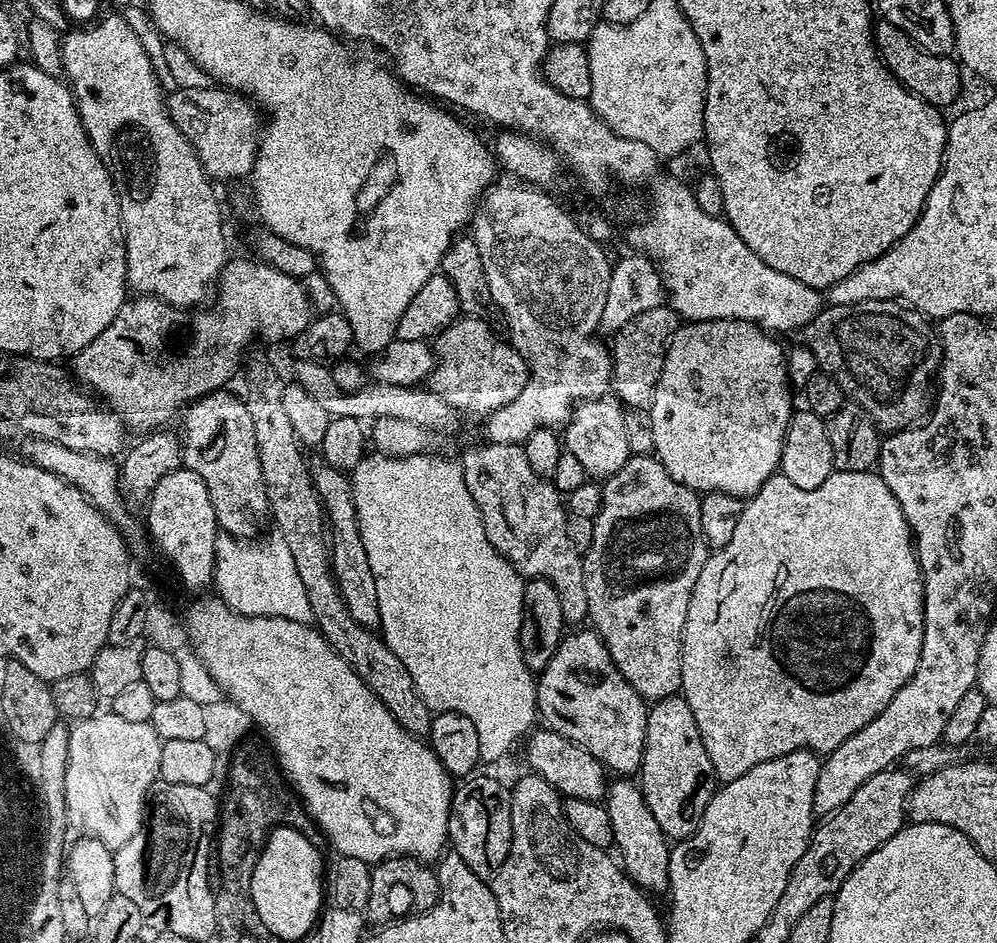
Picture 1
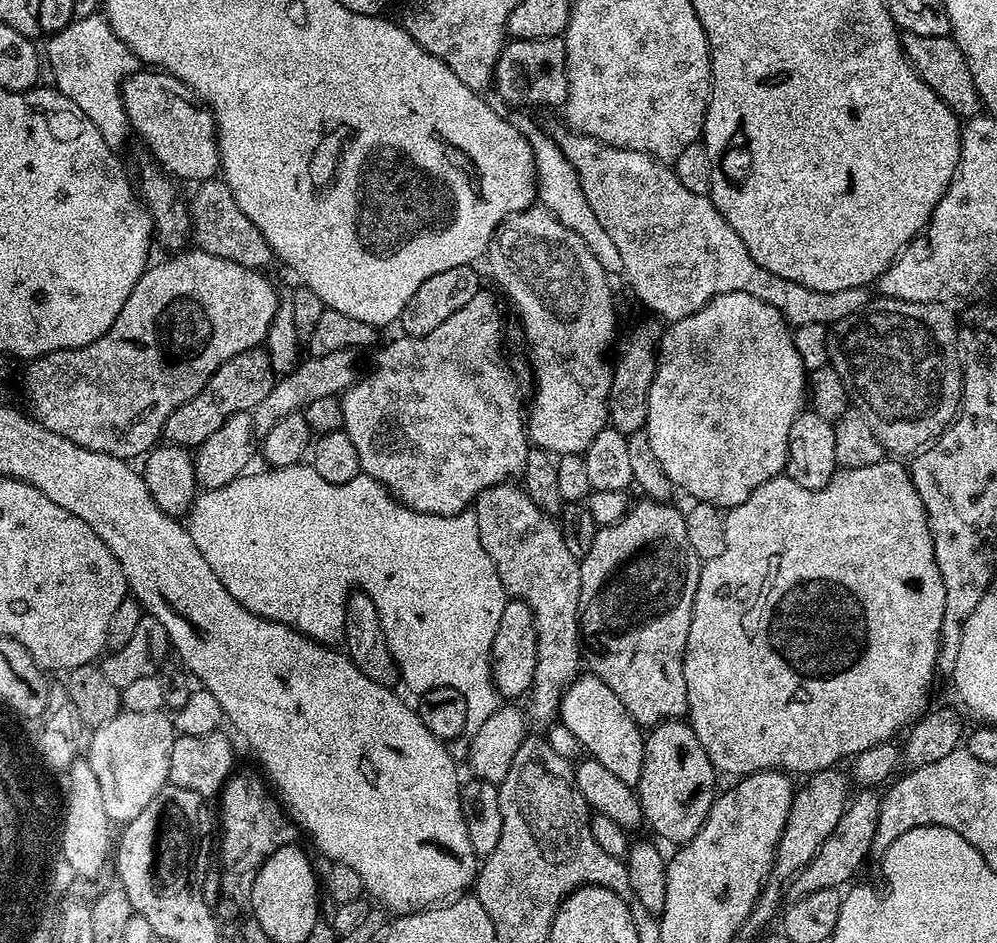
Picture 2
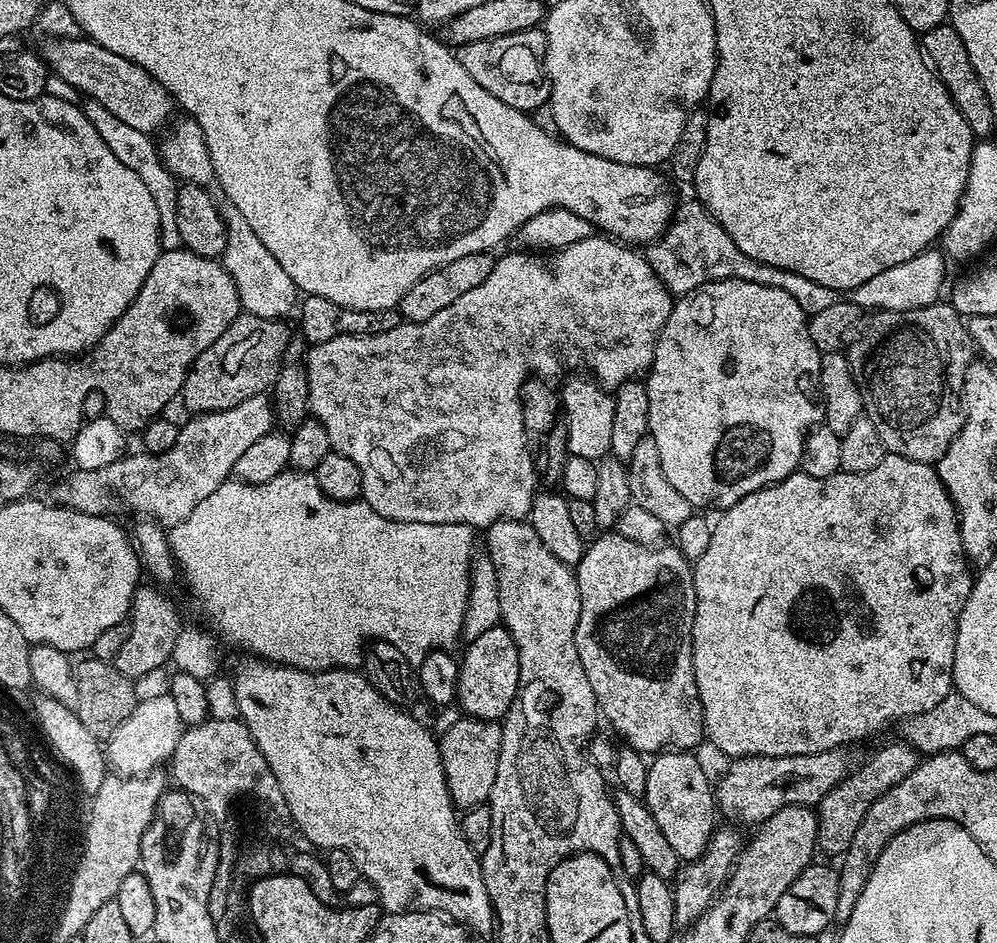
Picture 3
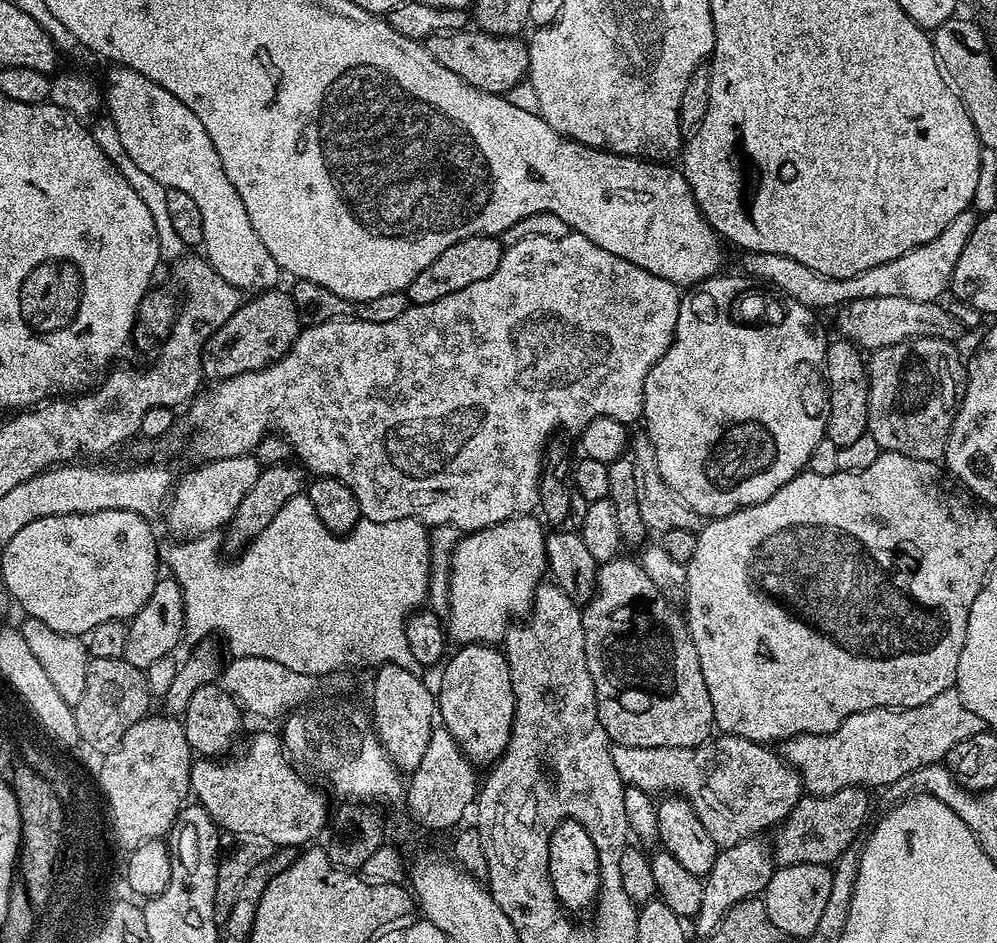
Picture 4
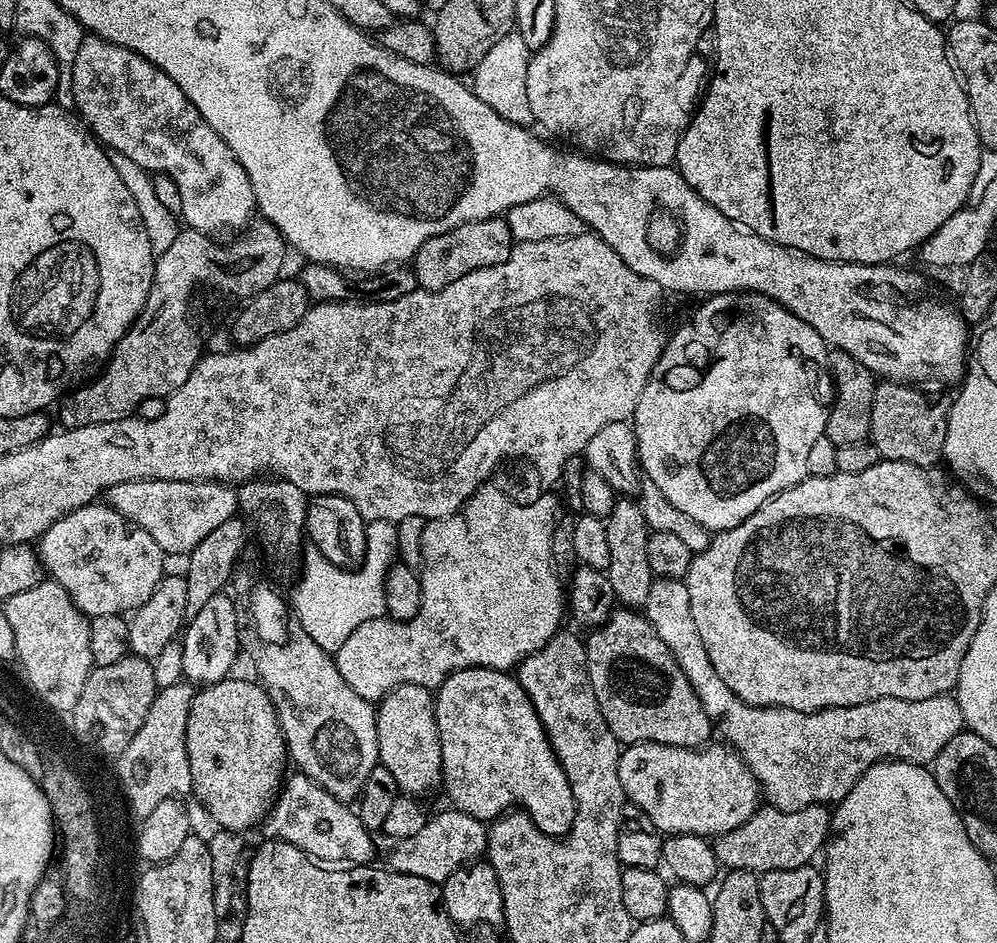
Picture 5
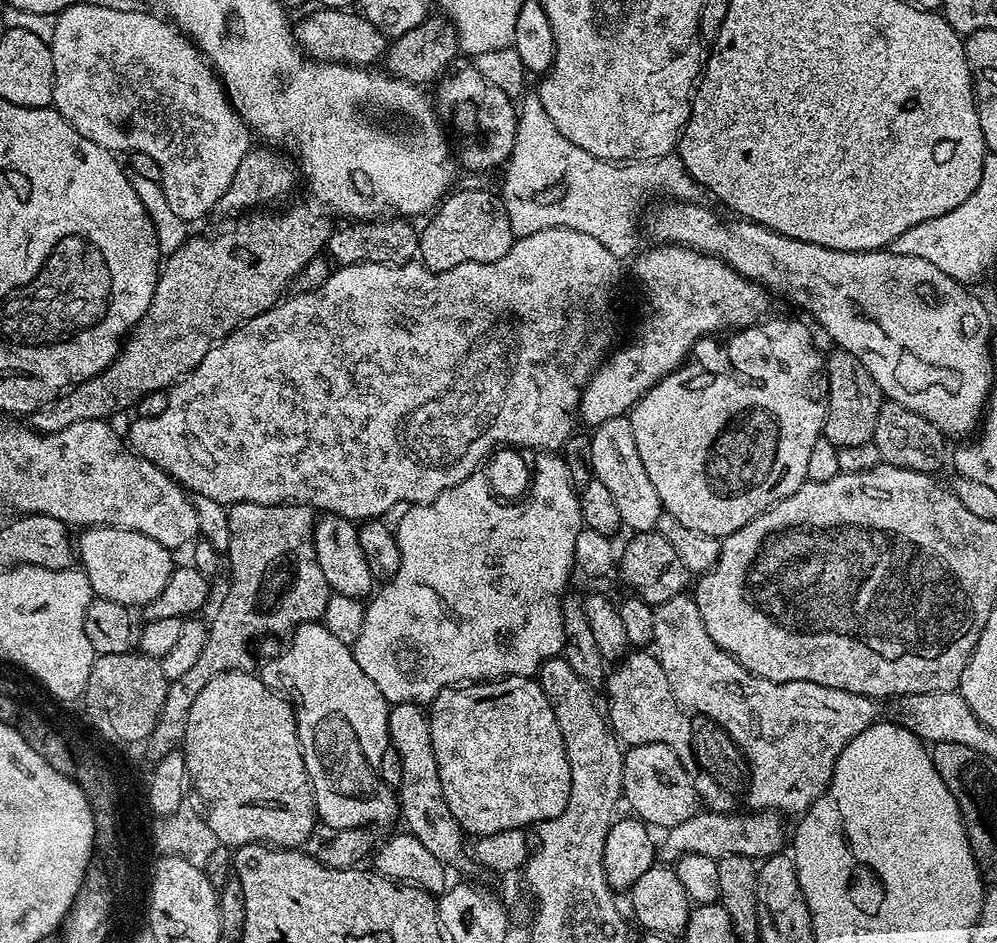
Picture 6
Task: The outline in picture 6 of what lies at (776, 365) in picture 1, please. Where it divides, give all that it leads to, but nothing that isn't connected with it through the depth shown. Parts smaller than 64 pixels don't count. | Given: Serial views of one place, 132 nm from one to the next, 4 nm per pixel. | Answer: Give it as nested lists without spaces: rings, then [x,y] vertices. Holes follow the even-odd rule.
[[[768,319],[733,331],[729,340],[698,340],[690,358],[632,407],[638,458],[658,490],[661,509],[678,518],[686,530],[717,538],[734,534],[808,480],[806,461],[823,433],[828,409],[826,360],[812,345],[812,332],[802,321]]]

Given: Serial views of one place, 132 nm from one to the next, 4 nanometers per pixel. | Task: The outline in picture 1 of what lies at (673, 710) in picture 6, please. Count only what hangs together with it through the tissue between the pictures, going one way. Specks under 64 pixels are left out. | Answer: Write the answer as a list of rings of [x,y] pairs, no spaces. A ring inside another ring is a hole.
[[[629,455],[626,466],[618,470],[618,474],[609,476],[603,481],[602,506],[599,514],[596,515],[592,525],[594,526],[594,542],[590,542],[590,550],[583,553],[584,581],[586,582],[586,606],[588,607],[588,620],[591,627],[602,638],[606,650],[610,650],[610,658],[614,666],[638,690],[638,694],[644,697],[645,701],[655,702],[675,696],[680,692],[682,682],[682,666],[680,665],[680,643],[684,637],[684,627],[686,626],[686,610],[690,606],[690,594],[694,590],[694,582],[698,582],[698,574],[702,574],[702,566],[708,561],[710,549],[702,534],[702,522],[700,521],[700,496],[693,490],[687,488],[682,482],[670,478],[670,474],[662,467],[655,455],[646,456]]]

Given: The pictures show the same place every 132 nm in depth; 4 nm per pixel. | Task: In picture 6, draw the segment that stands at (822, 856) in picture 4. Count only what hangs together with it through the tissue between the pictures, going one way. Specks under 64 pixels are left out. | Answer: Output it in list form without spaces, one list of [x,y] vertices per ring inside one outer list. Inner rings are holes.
[[[697,810],[686,822],[678,822],[678,826],[667,829],[663,833],[664,837],[658,840],[658,856],[661,861],[675,862],[681,860],[686,854],[703,854],[705,858],[721,860],[730,854],[742,854],[746,858],[763,862],[770,856],[779,856],[786,848],[786,832],[784,836],[785,817],[779,812],[767,810],[752,810],[749,816],[739,816],[736,812],[716,812],[720,810]]]

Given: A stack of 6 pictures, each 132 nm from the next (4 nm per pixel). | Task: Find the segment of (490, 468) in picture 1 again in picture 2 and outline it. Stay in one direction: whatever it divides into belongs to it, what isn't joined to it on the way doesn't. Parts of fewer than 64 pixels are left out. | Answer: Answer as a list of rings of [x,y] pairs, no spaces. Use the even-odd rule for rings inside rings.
[[[509,482],[483,488],[475,498],[474,511],[482,550],[490,554],[490,562],[494,564],[494,570],[498,570],[498,578],[502,578],[504,591],[511,599],[526,602],[526,606],[530,606],[532,611],[538,642],[538,666],[534,666],[534,682],[530,689],[532,712],[538,719],[548,720],[559,713],[560,699],[564,696],[564,691],[572,685],[582,668],[580,561],[574,558],[574,554],[570,554],[570,550],[566,550],[559,523],[549,513],[534,506],[534,502],[524,493],[523,487],[516,485],[515,488],[514,485],[515,483]]]

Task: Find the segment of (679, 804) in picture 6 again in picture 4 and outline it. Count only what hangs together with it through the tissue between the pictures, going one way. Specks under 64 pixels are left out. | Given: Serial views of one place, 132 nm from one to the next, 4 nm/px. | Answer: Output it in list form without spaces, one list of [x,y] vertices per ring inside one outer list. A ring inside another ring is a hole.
[[[720,734],[705,740],[696,748],[612,744],[612,757],[614,770],[618,770],[622,782],[627,787],[653,794],[683,796],[694,806],[698,818],[702,818],[702,826],[706,826],[710,838],[714,838],[720,848],[729,848],[743,840],[759,837],[763,828],[775,829],[783,824],[790,810],[794,810],[801,796],[805,795],[800,775],[785,762],[779,751],[772,749],[771,752],[770,749],[771,747],[757,744],[755,740]]]

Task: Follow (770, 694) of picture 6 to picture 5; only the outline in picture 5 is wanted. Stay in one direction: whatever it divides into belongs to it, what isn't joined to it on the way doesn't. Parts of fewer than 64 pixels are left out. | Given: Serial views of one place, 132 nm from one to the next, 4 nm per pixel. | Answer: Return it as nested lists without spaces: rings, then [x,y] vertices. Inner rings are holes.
[[[653,579],[650,586],[650,594],[646,598],[642,612],[643,615],[647,616],[650,626],[654,626],[658,638],[662,638],[662,642],[666,642],[670,654],[674,654],[674,658],[678,662],[682,674],[686,674],[690,686],[694,686],[694,694],[698,694],[698,702],[702,702],[702,710],[706,710],[713,729],[719,735],[721,732],[725,736],[721,737],[731,747],[735,748],[736,753],[744,759],[746,766],[754,774],[756,781],[760,783],[760,791],[763,799],[771,807],[782,810],[783,812],[802,810],[806,806],[814,806],[815,804],[823,804],[825,806],[839,804],[842,798],[846,798],[846,794],[850,794],[850,790],[854,790],[854,782],[858,782],[858,778],[862,778],[862,774],[866,774],[866,770],[880,760],[905,760],[911,764],[931,765],[932,761],[935,760],[938,753],[942,750],[942,746],[946,746],[946,742],[950,742],[950,738],[954,738],[954,734],[965,731],[964,715],[960,709],[960,704],[956,701],[955,695],[952,694],[935,696],[934,698],[922,698],[921,700],[878,698],[874,702],[862,702],[858,706],[824,708],[820,712],[803,712],[802,710],[790,710],[789,708],[759,708],[753,704],[747,704],[746,702],[742,702],[742,698],[738,698],[738,694],[734,694],[734,690],[730,690],[730,686],[726,686],[726,682],[722,682],[722,678],[718,678],[718,670],[714,670],[714,662],[710,662],[710,654],[706,654],[706,646],[702,646],[702,638],[698,638],[698,626],[694,626],[694,618],[690,614],[690,590],[684,585],[683,580]]]

